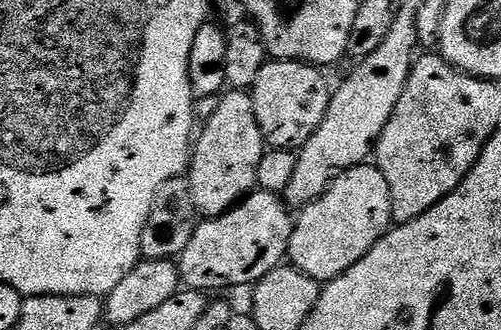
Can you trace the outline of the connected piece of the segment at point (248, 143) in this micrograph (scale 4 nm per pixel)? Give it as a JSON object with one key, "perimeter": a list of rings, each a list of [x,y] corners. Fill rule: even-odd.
{"perimeter":[[[228,90],[218,104],[218,112],[203,123],[195,139],[186,177],[194,196],[197,215],[220,218],[245,196],[257,189],[258,164],[266,153],[266,143],[254,116],[251,93]]]}

